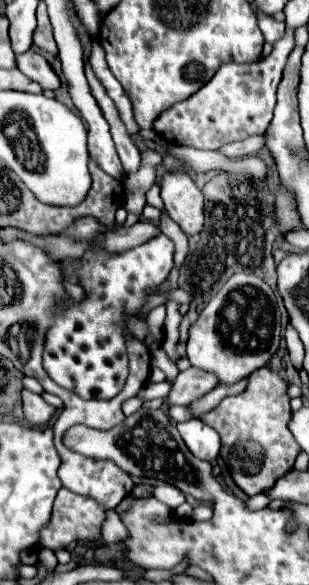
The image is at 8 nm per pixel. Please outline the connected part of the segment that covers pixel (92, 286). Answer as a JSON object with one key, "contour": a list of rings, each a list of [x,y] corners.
{"contour":[[[164,234],[138,248],[114,254],[108,262],[90,262],[78,268],[76,276],[86,290],[86,298],[80,304],[68,306],[46,334],[44,368],[50,378],[86,400],[118,394],[128,376],[126,344],[122,338],[126,318],[136,314],[144,304],[144,296],[156,290],[172,268],[174,242]]]}

